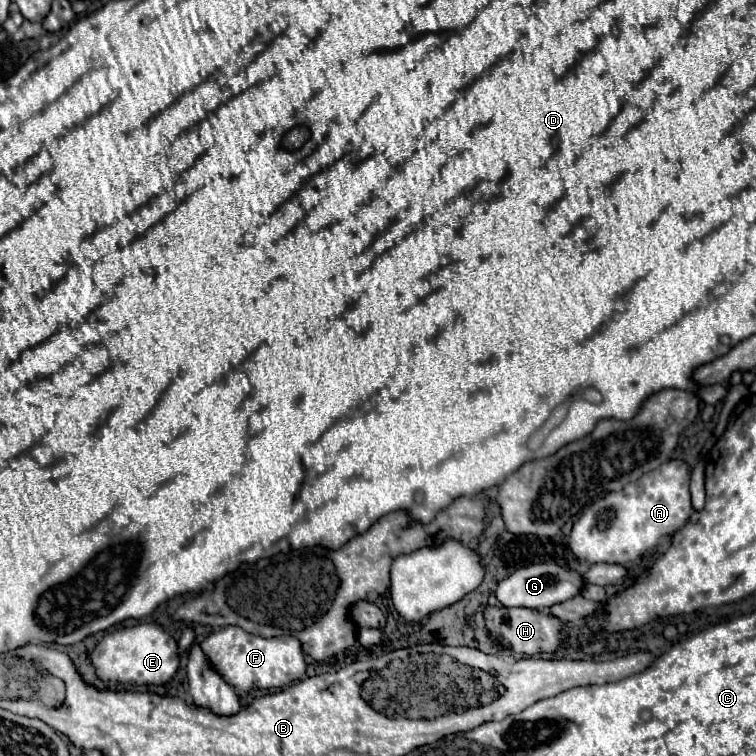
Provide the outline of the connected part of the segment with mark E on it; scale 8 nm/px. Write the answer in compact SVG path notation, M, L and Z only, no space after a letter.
M143 622L137 626L109 632L93 650L91 662L97 668L99 678L125 682L125 684L163 684L173 678L179 668L177 640L157 622Z

